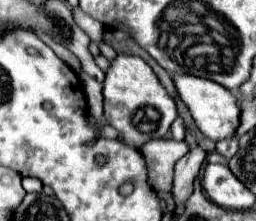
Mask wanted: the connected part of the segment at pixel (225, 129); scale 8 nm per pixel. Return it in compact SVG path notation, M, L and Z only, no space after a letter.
M174 74L174 84L176 84L180 100L188 106L196 126L200 128L200 132L206 138L210 138L214 142L234 138L236 128L240 126L240 106L238 106L234 92L226 90L224 86L220 86L212 80L196 78L196 76L190 76L190 74Z

